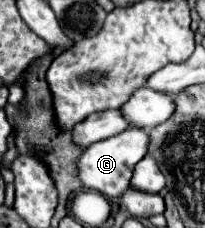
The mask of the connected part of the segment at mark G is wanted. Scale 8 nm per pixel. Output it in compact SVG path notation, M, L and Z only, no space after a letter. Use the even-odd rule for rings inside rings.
M127 128L125 132L121 132L113 138L101 140L101 142L85 148L83 154L77 158L77 178L83 182L83 188L99 190L101 194L105 194L117 202L129 188L129 180L131 180L135 164L147 154L147 142L149 142L149 136L145 130Z

